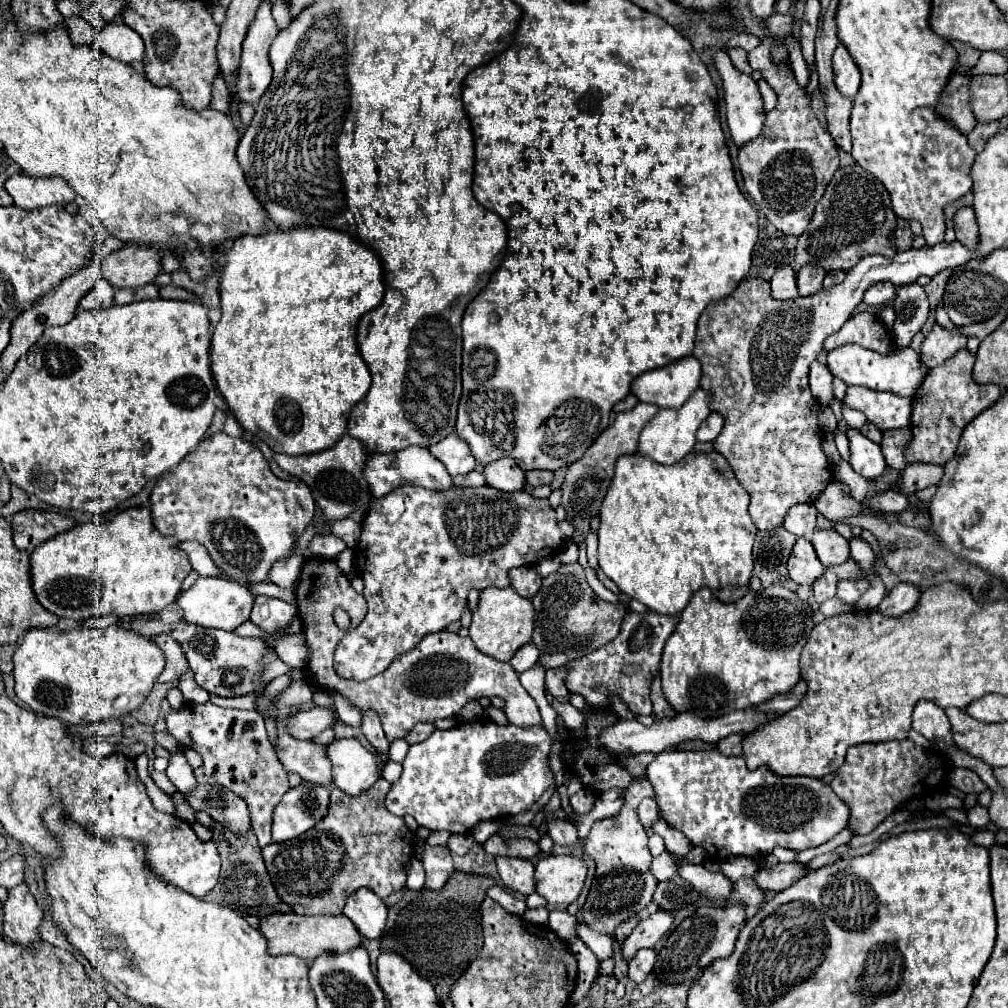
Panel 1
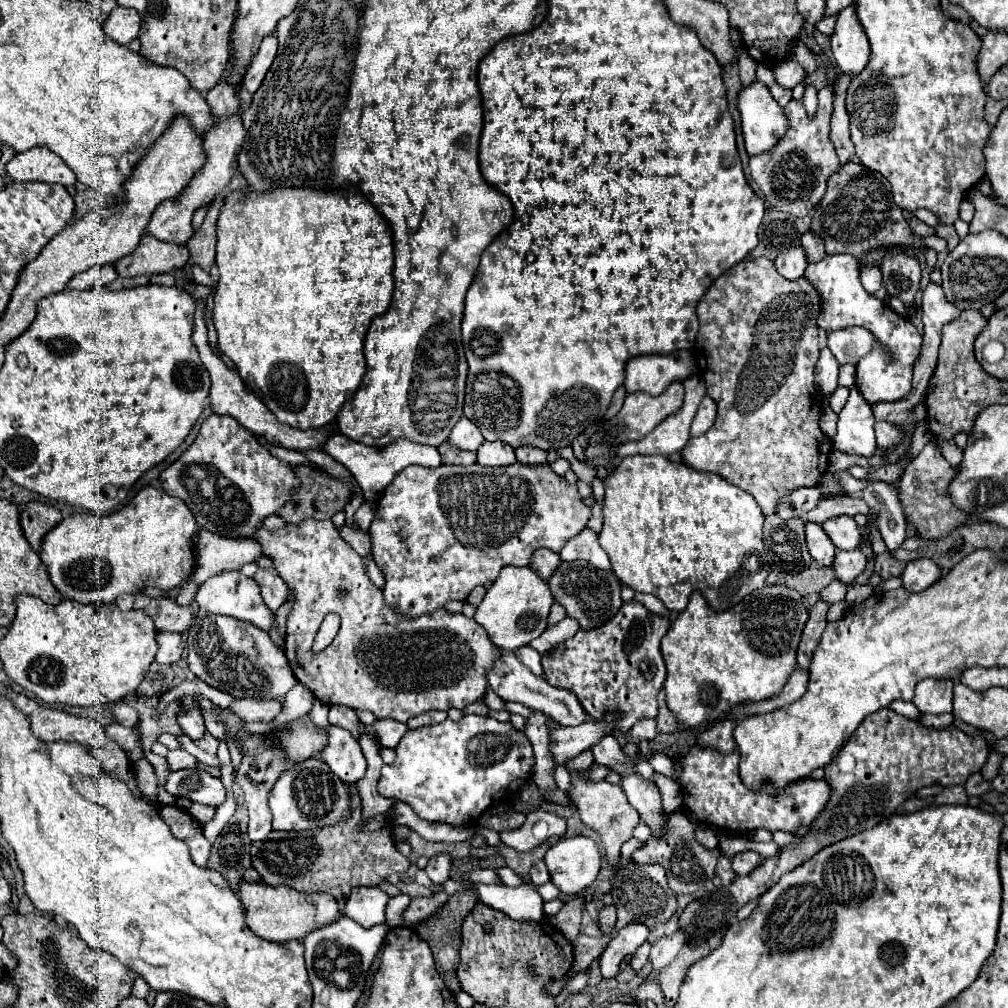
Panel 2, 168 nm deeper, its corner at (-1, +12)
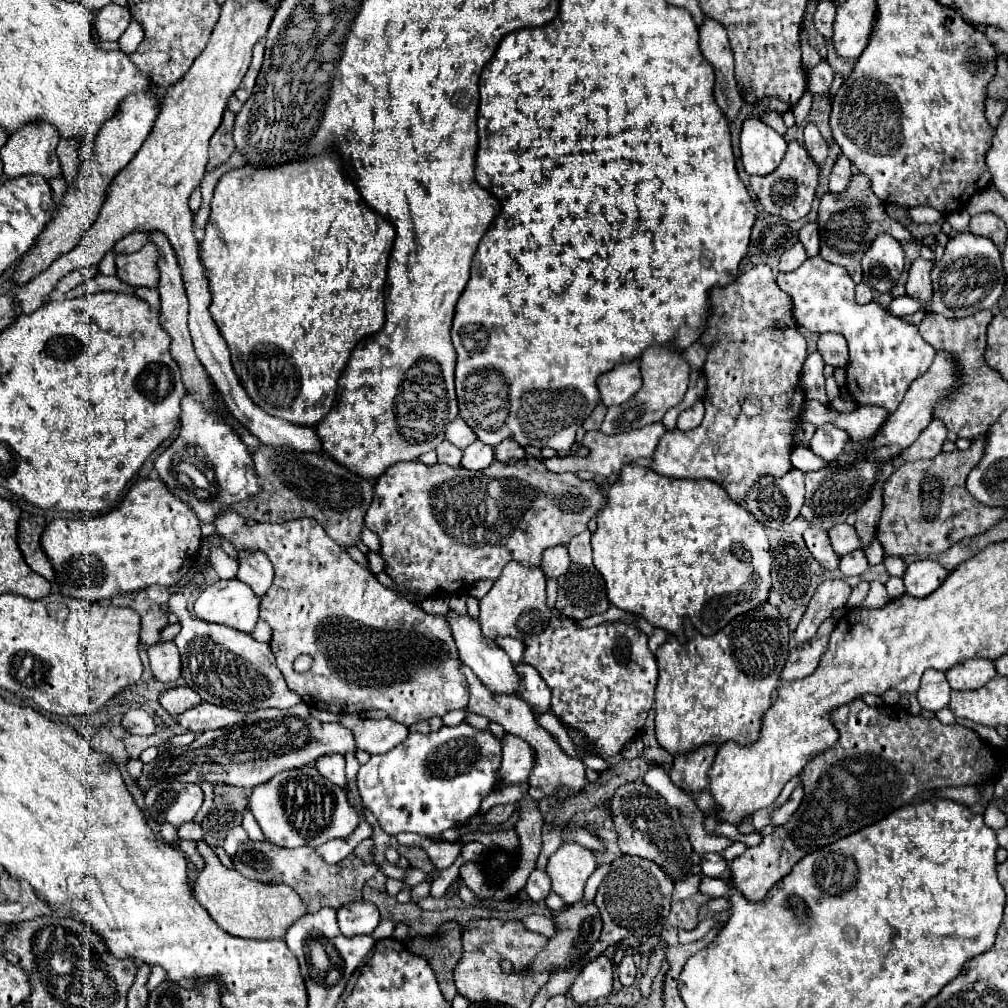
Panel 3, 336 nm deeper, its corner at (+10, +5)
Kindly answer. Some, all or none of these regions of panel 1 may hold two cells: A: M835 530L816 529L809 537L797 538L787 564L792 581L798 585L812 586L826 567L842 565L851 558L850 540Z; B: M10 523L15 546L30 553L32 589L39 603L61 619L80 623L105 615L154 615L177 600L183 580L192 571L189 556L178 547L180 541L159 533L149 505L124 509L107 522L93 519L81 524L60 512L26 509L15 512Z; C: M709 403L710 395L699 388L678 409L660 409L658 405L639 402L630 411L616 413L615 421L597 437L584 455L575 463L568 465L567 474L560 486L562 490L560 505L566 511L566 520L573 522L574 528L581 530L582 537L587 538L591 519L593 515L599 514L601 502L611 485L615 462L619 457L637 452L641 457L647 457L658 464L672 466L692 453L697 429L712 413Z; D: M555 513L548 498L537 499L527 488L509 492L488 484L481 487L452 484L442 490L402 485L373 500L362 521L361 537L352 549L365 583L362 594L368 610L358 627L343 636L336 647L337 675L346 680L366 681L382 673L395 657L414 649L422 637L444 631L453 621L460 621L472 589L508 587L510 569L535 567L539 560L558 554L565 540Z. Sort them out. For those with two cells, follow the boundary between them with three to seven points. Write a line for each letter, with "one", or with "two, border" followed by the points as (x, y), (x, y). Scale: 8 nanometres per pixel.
A: two, border (809, 537), (816, 556), (825, 567)
B: two, border (76, 524), (39, 544), (30, 553)
C: two, border (659, 408), (639, 433), (637, 451)
D: one

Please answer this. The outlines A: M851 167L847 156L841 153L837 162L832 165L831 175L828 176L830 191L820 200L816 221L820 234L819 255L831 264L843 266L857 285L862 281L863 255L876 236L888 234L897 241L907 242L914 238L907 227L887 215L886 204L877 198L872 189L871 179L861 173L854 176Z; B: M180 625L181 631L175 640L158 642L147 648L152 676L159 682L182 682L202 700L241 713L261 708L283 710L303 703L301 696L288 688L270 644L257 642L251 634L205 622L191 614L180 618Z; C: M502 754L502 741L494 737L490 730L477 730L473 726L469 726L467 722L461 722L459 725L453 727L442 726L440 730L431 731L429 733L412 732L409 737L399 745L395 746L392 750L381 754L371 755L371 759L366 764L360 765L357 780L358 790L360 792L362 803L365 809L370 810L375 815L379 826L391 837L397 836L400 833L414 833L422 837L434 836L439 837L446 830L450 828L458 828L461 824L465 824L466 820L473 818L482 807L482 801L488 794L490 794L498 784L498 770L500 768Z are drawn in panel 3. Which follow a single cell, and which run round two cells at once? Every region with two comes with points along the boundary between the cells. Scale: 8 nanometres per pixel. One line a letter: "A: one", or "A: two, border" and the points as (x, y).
A: two, border (853, 174), (842, 191), (830, 191)
B: two, border (173, 641), (179, 652), (181, 662), (179, 678), (181, 681)
C: one

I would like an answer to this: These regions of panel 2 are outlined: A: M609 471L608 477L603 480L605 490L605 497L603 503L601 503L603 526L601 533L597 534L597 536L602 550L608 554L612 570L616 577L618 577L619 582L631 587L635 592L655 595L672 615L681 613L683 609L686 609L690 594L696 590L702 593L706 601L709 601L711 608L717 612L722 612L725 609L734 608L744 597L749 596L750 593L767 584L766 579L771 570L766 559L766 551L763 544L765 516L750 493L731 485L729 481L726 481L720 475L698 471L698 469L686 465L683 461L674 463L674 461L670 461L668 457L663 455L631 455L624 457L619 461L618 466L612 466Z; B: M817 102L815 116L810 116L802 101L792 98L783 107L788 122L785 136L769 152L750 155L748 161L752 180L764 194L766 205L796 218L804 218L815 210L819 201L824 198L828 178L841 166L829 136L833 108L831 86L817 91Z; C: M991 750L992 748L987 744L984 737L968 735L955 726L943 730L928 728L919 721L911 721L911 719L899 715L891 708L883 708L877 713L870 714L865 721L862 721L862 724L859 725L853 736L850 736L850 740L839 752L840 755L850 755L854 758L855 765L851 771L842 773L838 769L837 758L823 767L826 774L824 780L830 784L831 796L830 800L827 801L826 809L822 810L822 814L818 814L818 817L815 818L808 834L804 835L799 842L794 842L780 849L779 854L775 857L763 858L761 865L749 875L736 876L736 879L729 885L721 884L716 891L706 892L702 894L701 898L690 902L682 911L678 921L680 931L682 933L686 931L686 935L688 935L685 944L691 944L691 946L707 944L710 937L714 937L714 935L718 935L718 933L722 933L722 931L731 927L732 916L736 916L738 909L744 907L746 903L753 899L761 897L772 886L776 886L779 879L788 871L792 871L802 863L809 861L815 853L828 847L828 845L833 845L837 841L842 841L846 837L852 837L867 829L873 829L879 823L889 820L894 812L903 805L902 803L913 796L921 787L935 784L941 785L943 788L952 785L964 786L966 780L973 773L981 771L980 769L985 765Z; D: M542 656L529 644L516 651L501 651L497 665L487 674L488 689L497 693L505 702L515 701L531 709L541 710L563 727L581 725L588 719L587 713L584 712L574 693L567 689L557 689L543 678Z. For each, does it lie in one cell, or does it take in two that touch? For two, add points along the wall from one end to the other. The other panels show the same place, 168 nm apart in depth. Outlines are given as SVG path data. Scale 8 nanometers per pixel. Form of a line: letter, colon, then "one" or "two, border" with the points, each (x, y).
A: one
B: one
C: one
D: two, border (513, 651), (513, 654), (529, 670), (542, 678)

